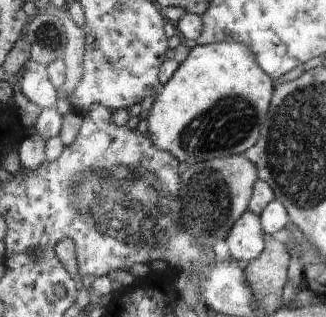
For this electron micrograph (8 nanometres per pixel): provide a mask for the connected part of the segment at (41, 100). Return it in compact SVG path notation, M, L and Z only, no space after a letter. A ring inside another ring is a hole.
M28 60L24 66L26 71L20 75L19 82L20 89L28 97L28 101L32 101L42 110L56 106L58 89L48 77L47 66L34 60Z

